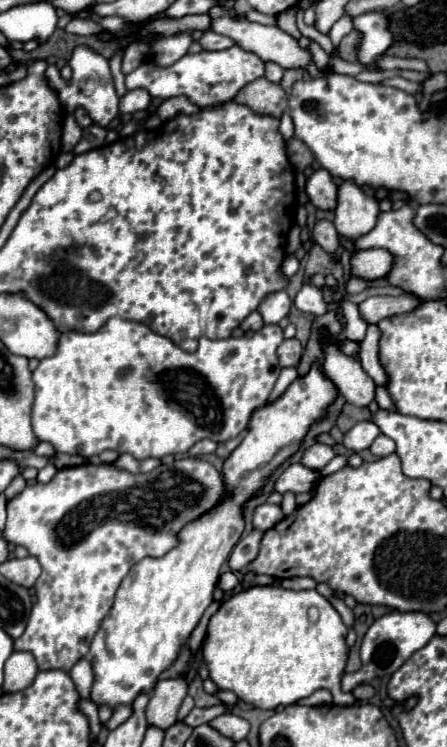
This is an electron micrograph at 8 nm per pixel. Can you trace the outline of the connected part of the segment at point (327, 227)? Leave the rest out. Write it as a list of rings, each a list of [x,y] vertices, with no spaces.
[[[329,220],[317,222],[315,228],[313,228],[313,236],[315,236],[315,242],[317,242],[327,254],[335,254],[335,252],[341,248],[341,236],[337,234],[333,222],[329,222]]]

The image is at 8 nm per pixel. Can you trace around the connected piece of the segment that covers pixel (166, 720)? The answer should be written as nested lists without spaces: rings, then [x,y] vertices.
[[[183,678],[159,680],[151,692],[147,706],[147,724],[167,730],[177,722],[177,710],[187,694],[187,682]]]

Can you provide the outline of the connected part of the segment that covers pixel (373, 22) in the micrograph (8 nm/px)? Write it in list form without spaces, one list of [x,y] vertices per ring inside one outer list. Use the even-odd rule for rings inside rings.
[[[369,12],[353,18],[353,24],[363,34],[363,42],[359,48],[359,62],[373,64],[393,44],[393,34],[387,30],[387,14]]]

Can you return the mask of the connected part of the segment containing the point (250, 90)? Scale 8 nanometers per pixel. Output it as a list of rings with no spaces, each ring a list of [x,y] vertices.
[[[267,78],[253,80],[245,88],[241,88],[233,100],[249,106],[257,114],[269,114],[275,118],[281,118],[281,114],[287,110],[285,90],[279,84],[269,82]]]

